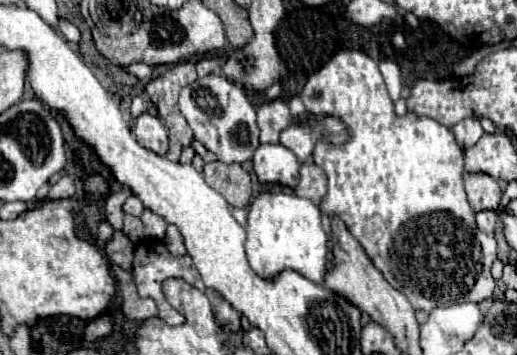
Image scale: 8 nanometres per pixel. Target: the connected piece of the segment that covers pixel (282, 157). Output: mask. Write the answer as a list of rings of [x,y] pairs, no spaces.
[[[260,144],[252,158],[254,172],[260,184],[282,184],[288,188],[298,186],[298,160],[282,144]]]

